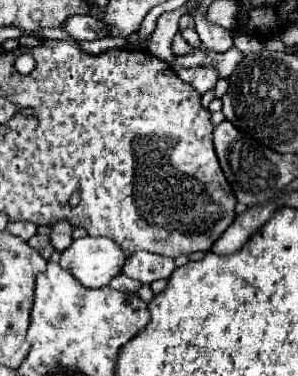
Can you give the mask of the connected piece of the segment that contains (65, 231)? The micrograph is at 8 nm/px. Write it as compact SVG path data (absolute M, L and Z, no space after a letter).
M67 221L55 223L53 231L51 231L51 243L53 243L53 247L57 251L63 251L65 247L69 247L71 241L73 241L71 233L73 233L73 225L71 223L67 223Z

